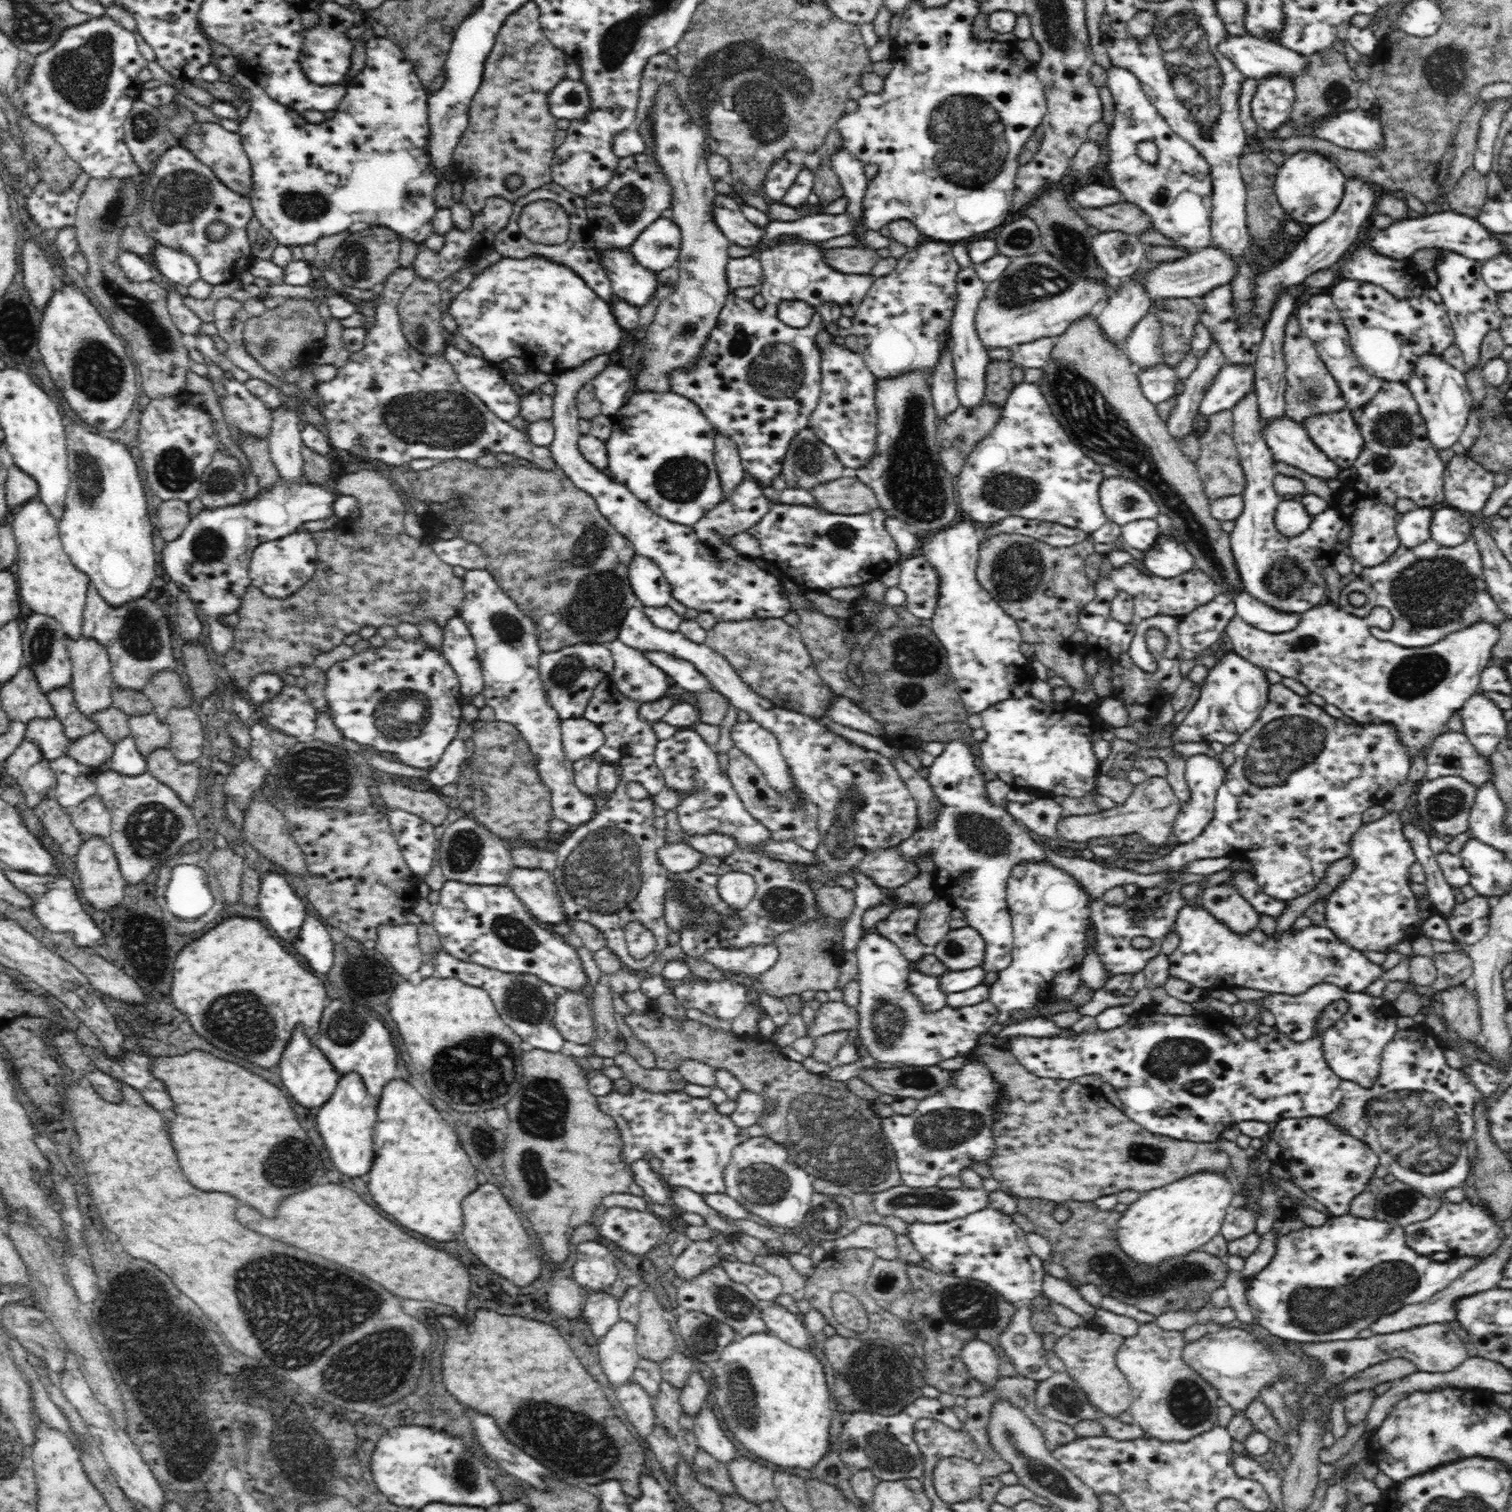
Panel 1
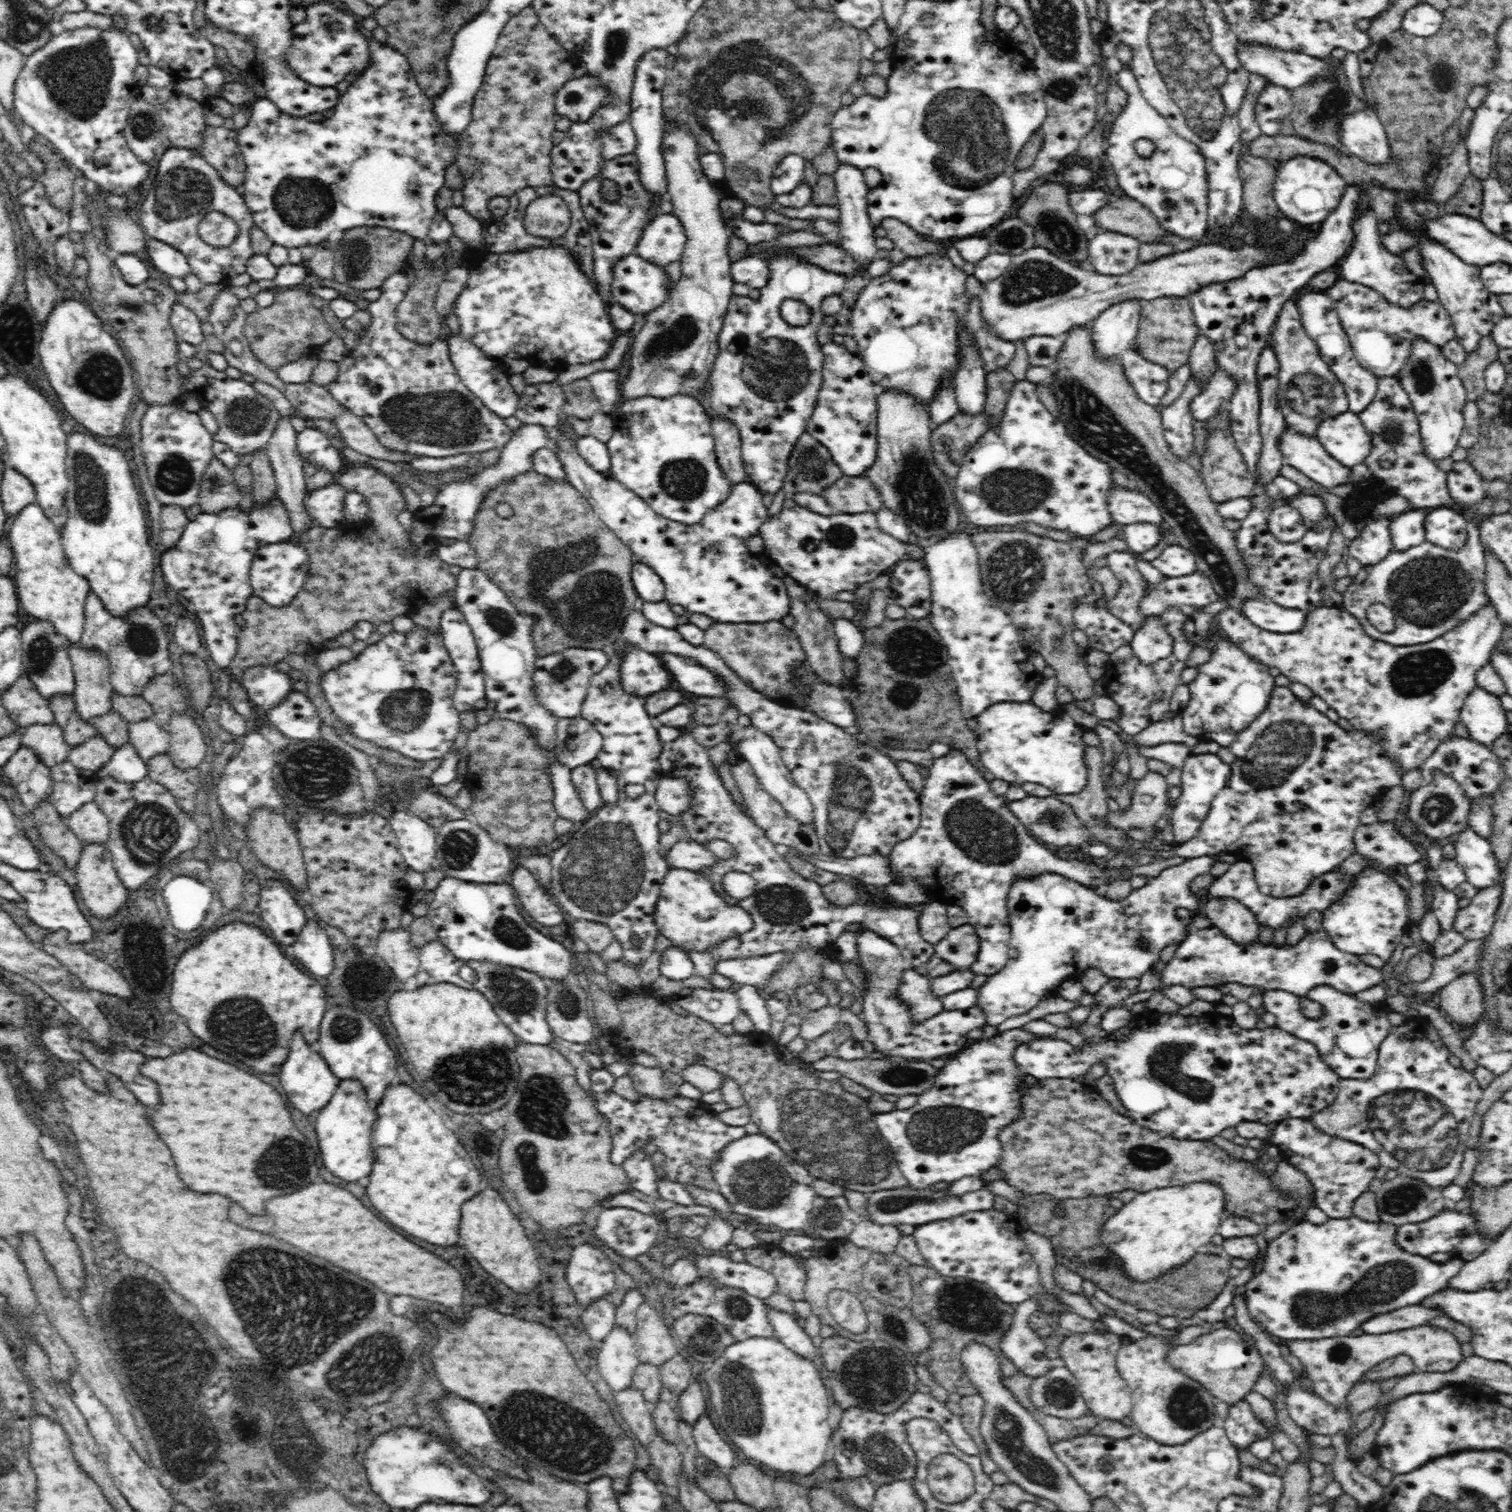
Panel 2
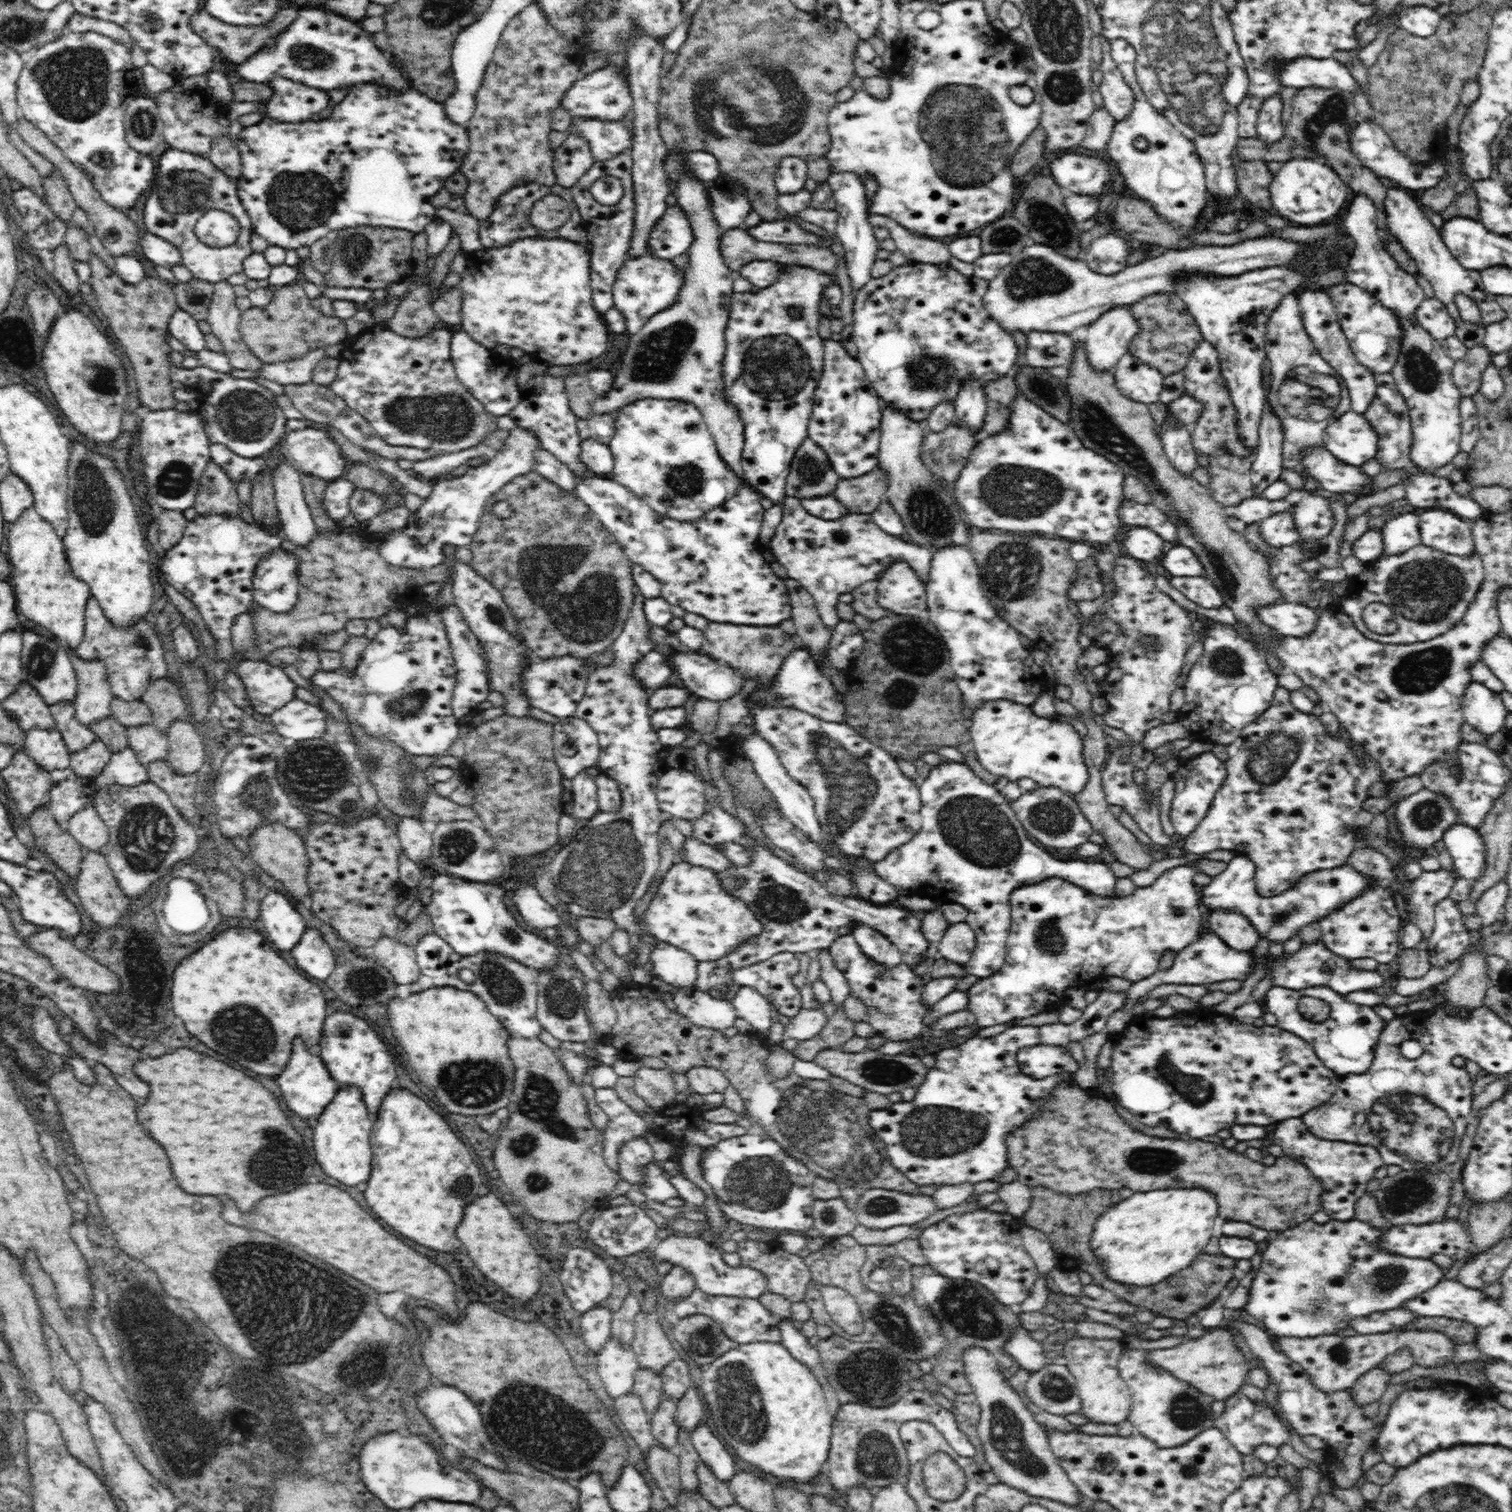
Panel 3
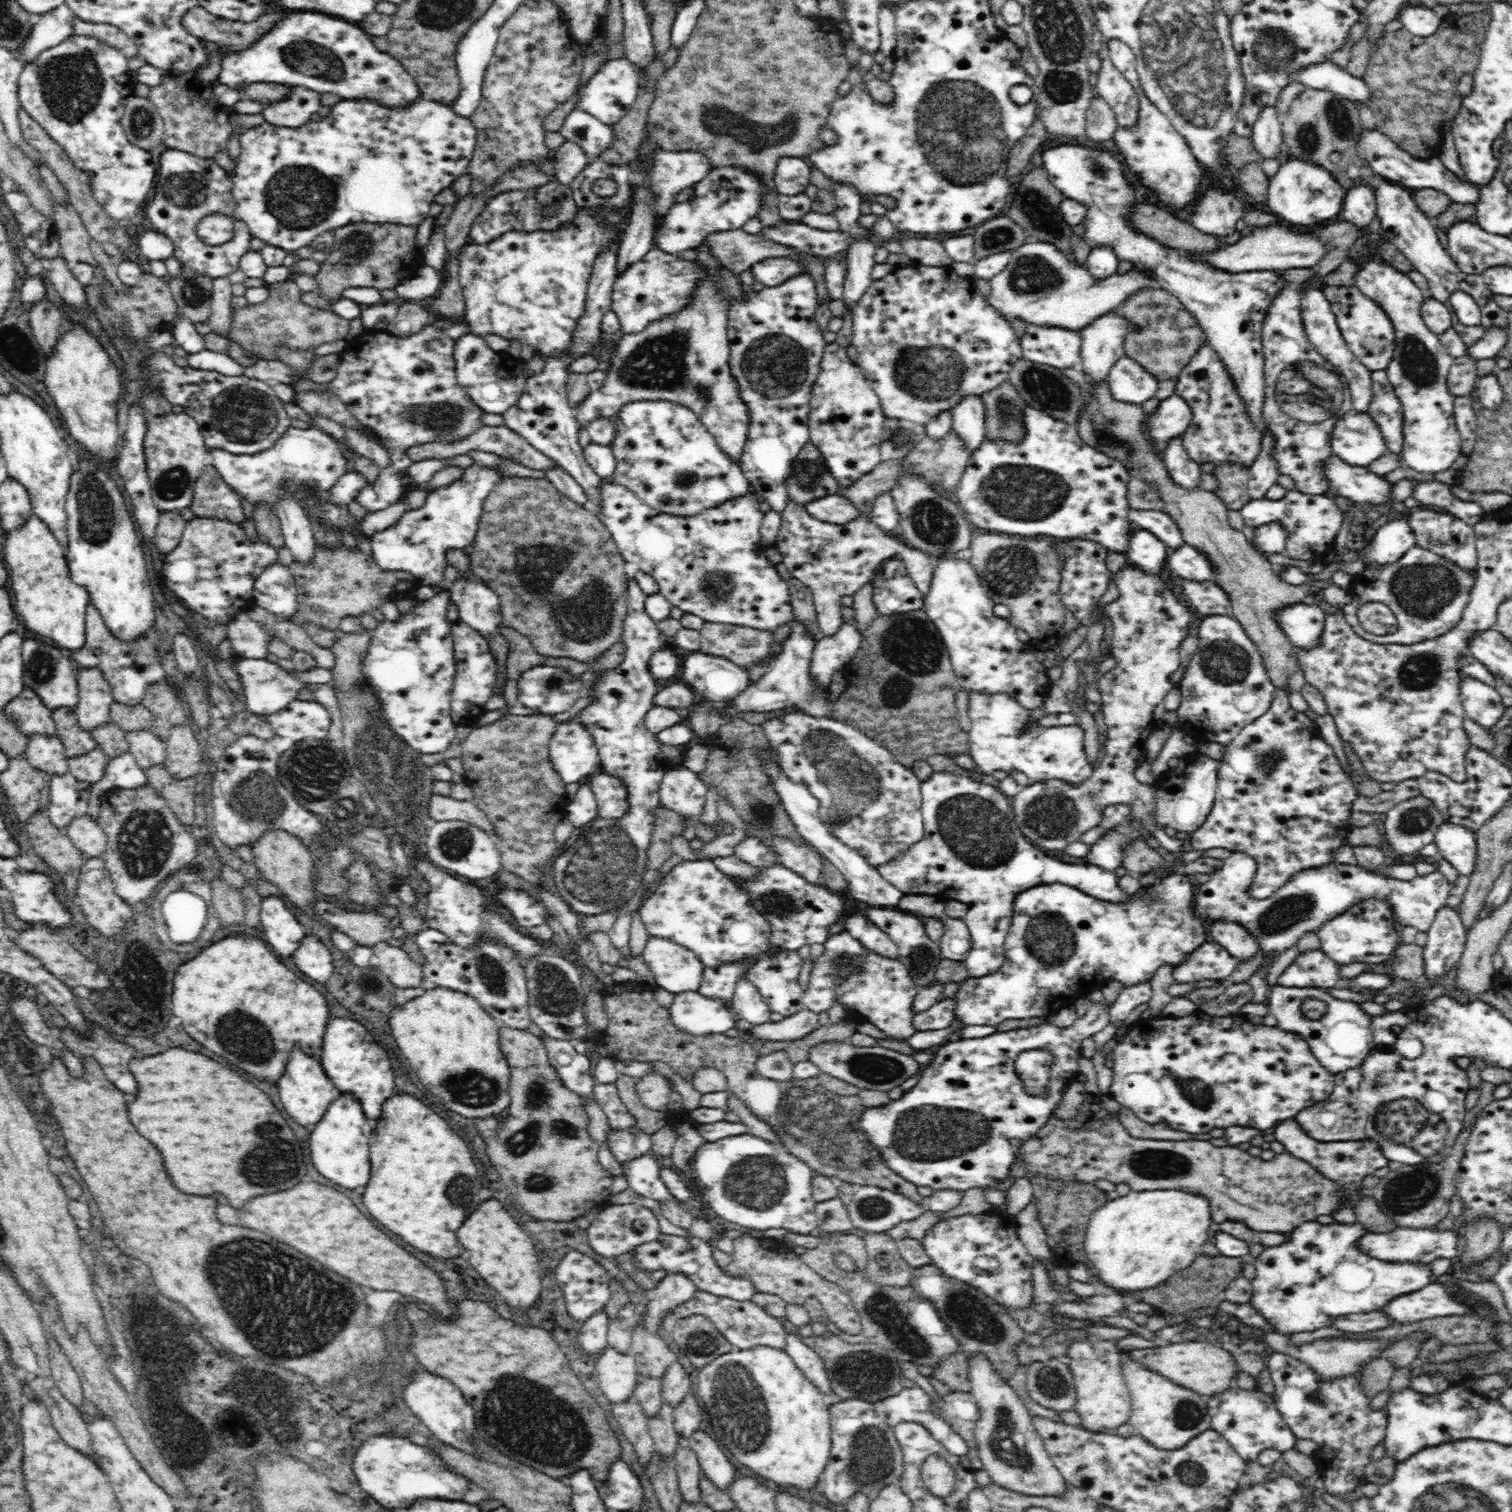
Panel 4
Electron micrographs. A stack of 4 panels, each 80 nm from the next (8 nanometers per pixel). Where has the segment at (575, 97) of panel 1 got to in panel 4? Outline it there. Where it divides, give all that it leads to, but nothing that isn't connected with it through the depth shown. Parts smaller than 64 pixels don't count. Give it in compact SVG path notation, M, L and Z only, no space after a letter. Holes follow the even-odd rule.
M628 57L609 60L599 68L582 90L574 94L574 97L577 96L576 109L595 116L604 124L614 125L633 107L640 87L640 71L634 63L630 63Z

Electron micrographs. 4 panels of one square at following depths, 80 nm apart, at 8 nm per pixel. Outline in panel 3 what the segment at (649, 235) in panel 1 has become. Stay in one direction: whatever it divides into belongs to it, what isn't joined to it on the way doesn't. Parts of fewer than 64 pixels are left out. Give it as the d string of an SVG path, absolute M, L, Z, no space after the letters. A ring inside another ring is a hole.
M678 205L668 207L660 221L654 224L647 255L672 260L687 253L695 242L692 225L687 219Z

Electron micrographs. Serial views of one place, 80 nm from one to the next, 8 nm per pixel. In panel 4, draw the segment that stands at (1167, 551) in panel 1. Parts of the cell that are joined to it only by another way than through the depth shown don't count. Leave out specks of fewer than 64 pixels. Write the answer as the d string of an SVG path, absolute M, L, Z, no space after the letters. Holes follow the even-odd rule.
M1184 543L1167 556L1173 574L1194 582L1214 581L1214 567L1201 550Z

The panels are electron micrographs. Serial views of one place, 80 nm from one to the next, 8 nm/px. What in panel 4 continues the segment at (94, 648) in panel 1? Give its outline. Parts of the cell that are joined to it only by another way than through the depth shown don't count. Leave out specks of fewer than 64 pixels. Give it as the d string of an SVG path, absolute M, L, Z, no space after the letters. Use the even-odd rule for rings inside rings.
M79 668L77 690L79 702L74 709L80 727L91 732L109 724L110 705L115 700L102 671L98 668Z

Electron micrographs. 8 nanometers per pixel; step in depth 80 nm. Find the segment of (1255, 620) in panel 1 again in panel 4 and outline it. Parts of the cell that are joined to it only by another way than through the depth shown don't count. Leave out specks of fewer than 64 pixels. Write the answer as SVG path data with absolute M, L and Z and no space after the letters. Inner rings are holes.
M1296 603L1278 610L1274 617L1288 640L1298 649L1318 647L1325 612L1316 605Z

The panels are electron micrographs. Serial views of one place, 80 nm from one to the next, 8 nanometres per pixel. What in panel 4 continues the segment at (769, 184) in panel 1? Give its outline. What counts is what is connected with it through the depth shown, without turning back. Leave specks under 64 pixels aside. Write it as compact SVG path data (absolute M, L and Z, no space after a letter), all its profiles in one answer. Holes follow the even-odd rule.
M782 157L777 160L774 183L779 194L797 196L808 191L811 168L798 157Z

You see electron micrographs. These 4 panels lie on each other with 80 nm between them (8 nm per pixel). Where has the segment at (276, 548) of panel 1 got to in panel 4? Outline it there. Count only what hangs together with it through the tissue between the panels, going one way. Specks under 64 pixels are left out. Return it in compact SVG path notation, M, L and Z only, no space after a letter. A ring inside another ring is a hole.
M277 562L268 566L255 580L254 604L288 621L298 610L297 585L290 567Z

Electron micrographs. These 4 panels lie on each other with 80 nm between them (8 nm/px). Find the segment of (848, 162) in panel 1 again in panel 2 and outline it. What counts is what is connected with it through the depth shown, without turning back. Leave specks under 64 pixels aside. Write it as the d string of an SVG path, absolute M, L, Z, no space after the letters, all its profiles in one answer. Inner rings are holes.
M839 164L838 170L833 174L834 183L836 183L836 192L838 192L838 209L840 209L840 217L838 225L840 232L835 238L841 243L840 248L844 249L848 255L854 255L857 264L861 266L861 270L856 272L859 276L867 276L866 270L869 264L874 260L877 252L874 230L870 223L867 212L868 202L867 195L869 187L867 186L863 171L856 168L854 164Z

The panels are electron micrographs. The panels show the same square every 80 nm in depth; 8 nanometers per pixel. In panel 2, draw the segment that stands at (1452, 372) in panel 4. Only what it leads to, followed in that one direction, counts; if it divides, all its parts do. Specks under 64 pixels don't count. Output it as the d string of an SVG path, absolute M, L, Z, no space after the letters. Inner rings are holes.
M1491 335L1484 336L1473 352L1467 353L1466 360L1457 366L1457 375L1464 385L1468 400L1475 402L1486 392L1485 370L1498 360L1499 350Z

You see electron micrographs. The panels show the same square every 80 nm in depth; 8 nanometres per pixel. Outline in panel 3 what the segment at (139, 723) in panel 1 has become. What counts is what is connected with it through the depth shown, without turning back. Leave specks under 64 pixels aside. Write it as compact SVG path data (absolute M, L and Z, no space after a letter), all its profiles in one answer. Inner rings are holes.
M152 723L138 727L128 727L128 744L136 753L140 764L148 765L156 760L166 760L169 742L166 732Z

